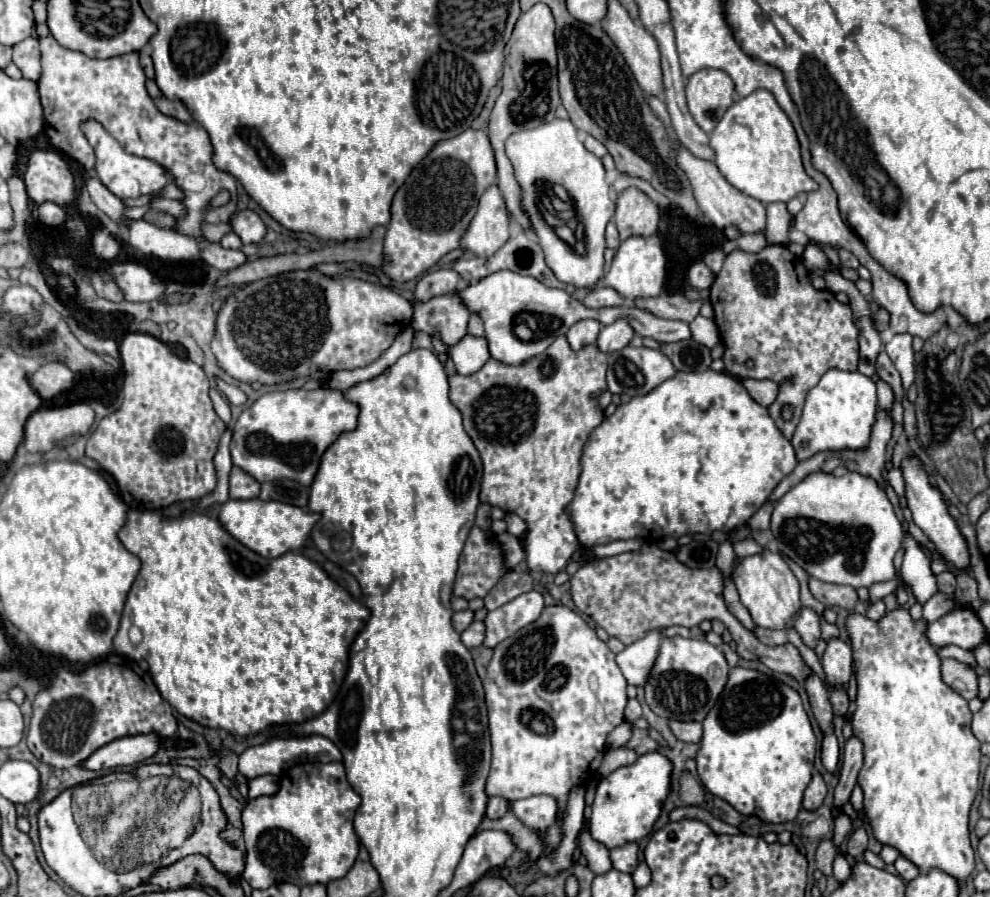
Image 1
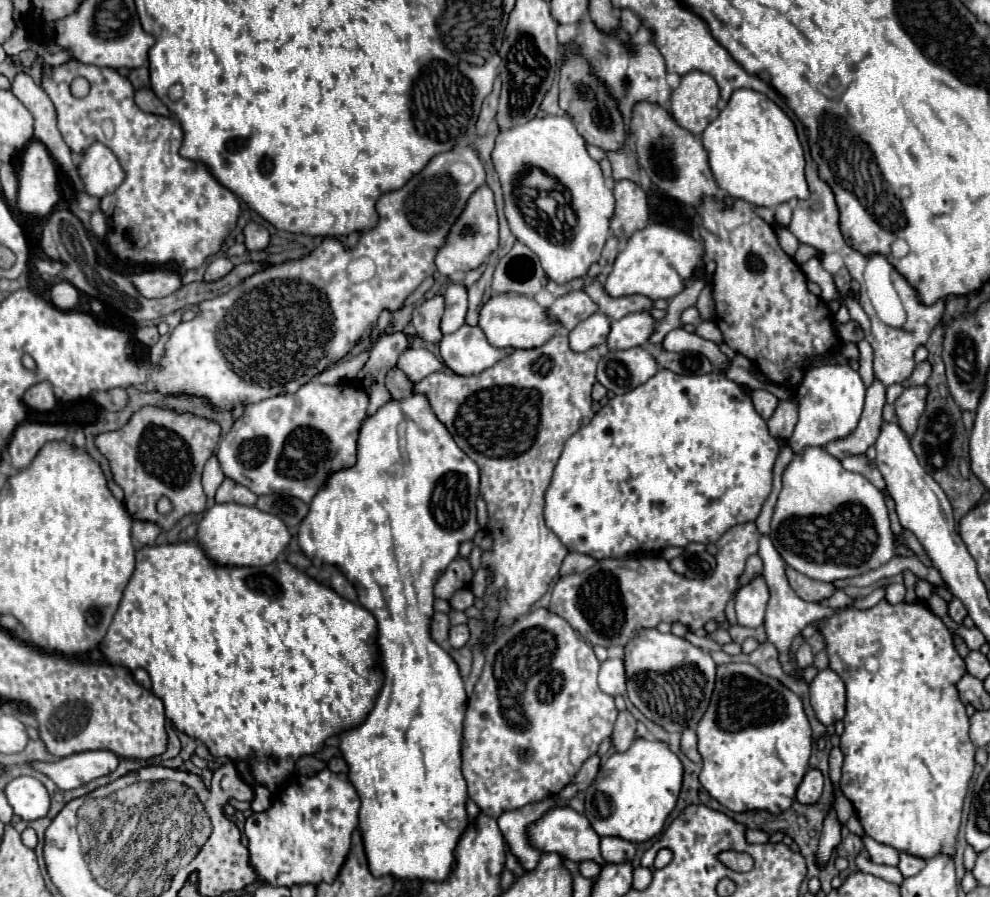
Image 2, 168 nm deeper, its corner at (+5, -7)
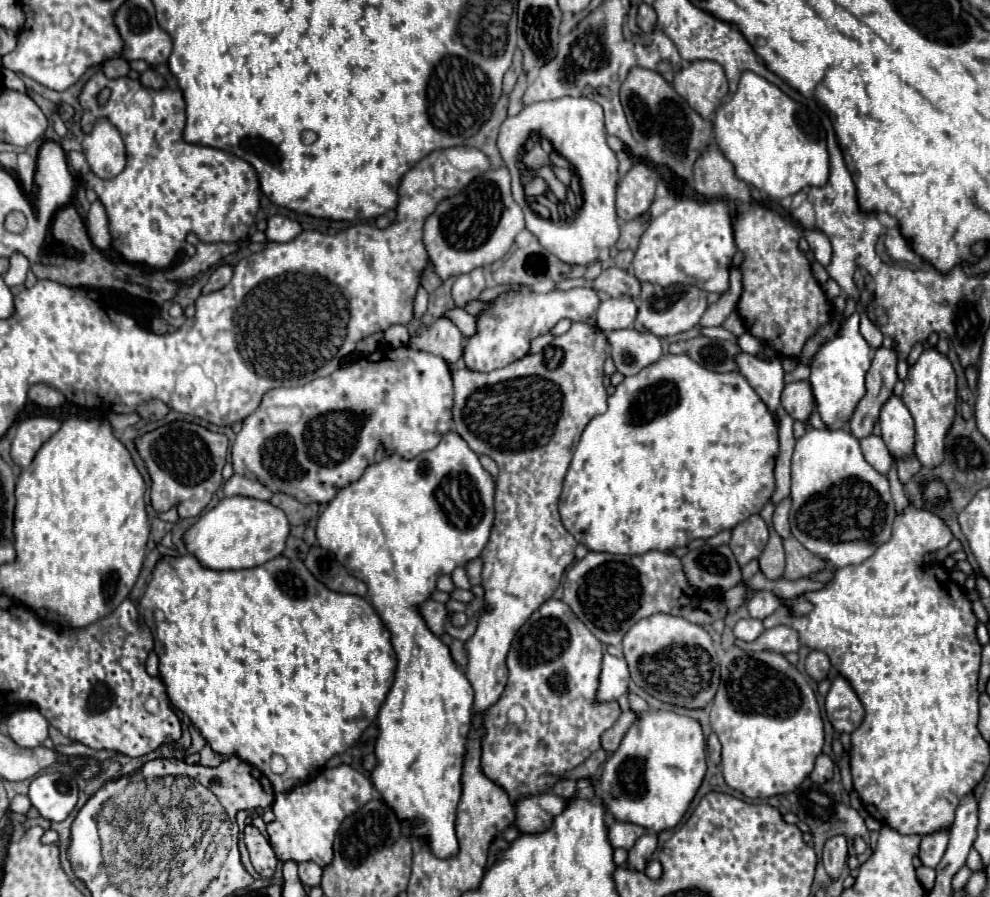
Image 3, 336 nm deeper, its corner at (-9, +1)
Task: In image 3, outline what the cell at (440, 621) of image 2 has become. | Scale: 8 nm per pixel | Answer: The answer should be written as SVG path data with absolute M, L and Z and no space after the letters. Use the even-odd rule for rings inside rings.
M424 601L418 605L418 613L422 615L426 627L434 633L434 635L442 635L444 631L444 621L446 621L446 607L444 603L438 603L438 601Z

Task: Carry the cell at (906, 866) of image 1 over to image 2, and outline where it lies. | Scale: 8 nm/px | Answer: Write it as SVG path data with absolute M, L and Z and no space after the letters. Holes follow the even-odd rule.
M900 853L900 863L898 863L898 869L902 873L902 877L912 877L916 875L924 865L924 859L918 859L918 857L912 857L908 853Z

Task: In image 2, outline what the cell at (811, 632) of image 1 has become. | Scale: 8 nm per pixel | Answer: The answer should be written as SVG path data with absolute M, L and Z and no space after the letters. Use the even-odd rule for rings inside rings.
M804 641L804 643L798 647L798 651L796 651L796 663L798 663L800 669L804 669L804 667L812 665L812 659L814 659L812 649L810 649L810 645Z

